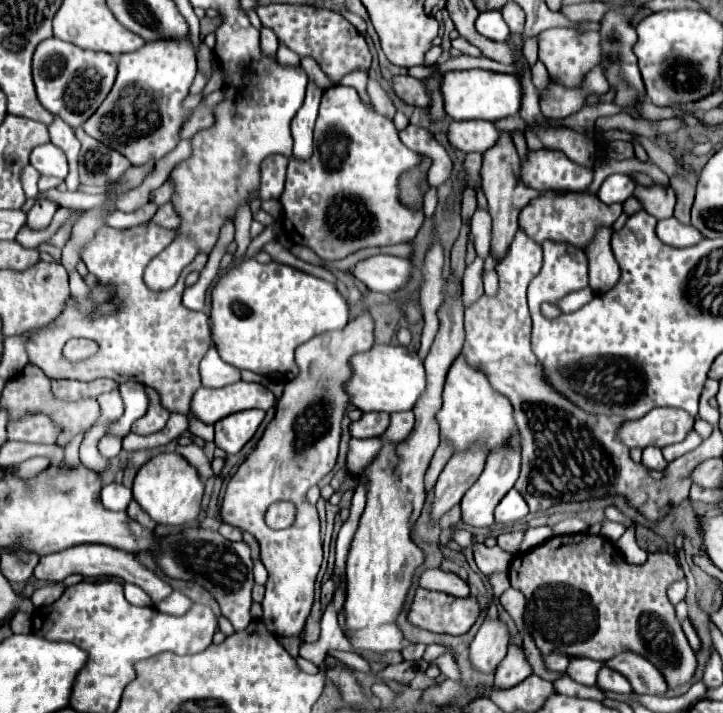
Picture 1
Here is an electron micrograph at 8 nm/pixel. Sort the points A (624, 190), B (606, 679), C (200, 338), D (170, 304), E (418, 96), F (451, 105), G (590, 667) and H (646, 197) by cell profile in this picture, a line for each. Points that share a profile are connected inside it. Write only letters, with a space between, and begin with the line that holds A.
A
B
C D
E
F
G
H

